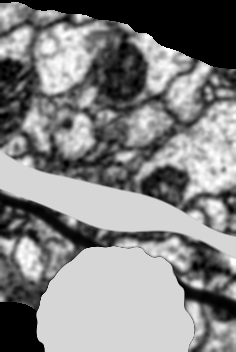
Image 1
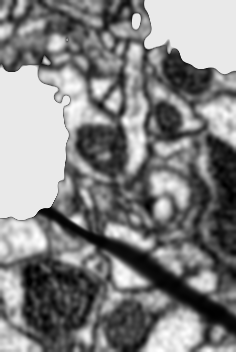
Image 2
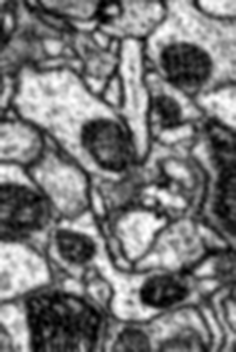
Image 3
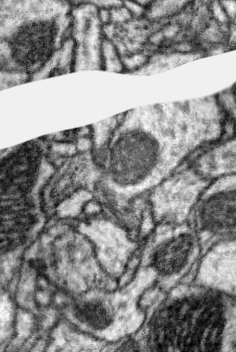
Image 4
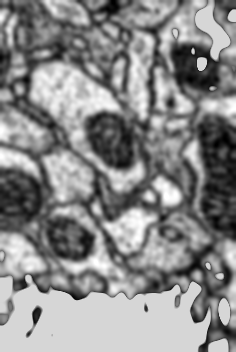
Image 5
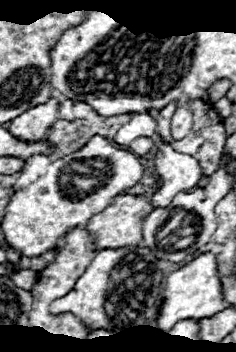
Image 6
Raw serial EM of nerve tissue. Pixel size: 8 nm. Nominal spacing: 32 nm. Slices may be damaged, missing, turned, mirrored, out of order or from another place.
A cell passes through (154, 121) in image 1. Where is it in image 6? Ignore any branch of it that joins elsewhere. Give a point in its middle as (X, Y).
(121, 222)

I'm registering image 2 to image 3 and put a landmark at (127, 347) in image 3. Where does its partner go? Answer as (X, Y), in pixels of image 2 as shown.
(123, 318)

